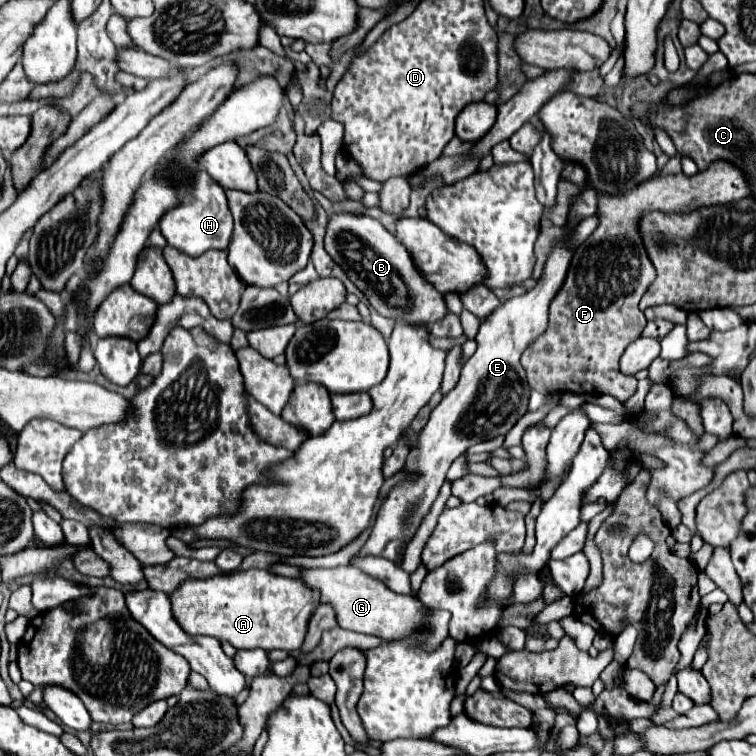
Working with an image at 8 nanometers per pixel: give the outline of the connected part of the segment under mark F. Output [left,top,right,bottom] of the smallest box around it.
[522,159,750,401]

